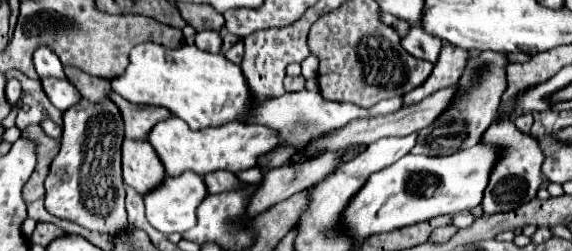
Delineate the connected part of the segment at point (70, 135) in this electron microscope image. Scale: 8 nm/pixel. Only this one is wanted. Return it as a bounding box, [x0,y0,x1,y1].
[45,99,129,235]

